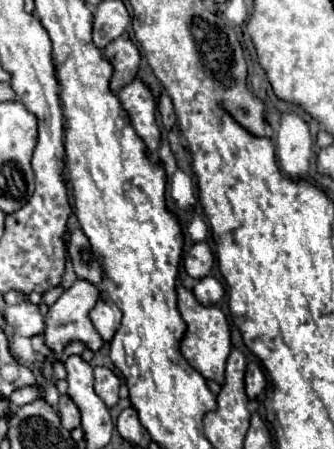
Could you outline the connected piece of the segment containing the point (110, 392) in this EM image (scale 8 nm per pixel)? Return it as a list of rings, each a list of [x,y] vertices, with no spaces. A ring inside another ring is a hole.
[[[95,367],[95,393],[107,407],[113,407],[119,401],[119,379],[111,369]]]

